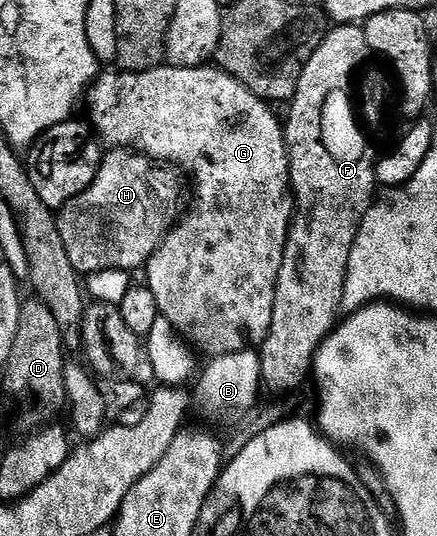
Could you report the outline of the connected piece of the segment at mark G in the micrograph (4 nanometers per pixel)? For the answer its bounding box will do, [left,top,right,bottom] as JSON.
[85,66,295,358]

